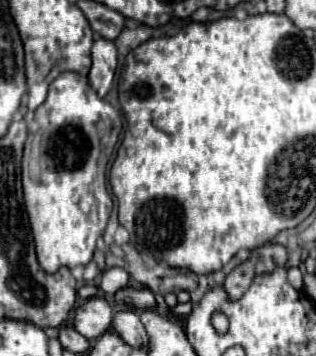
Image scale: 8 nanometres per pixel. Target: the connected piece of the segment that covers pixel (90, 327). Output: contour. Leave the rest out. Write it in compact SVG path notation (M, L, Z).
M88 298L80 308L76 308L76 330L94 340L102 336L112 322L112 308L104 298Z

